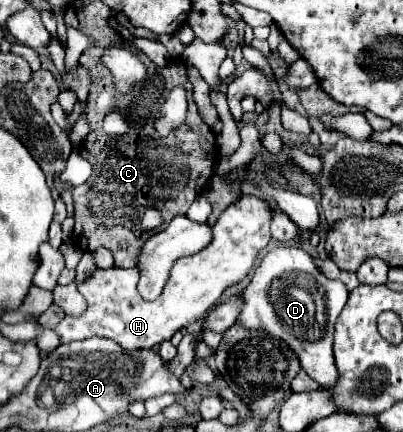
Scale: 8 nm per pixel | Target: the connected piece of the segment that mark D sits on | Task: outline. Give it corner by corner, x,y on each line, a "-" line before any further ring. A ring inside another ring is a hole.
279,246
267,252
251,282
241,290
241,302
243,308
237,324
247,330
265,330
273,338
283,340
297,354
301,368
323,388
337,382
333,334
335,322
347,302
347,288
341,280
327,278
307,250

